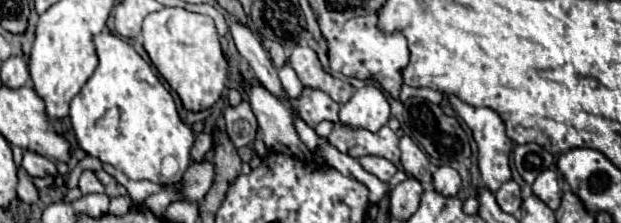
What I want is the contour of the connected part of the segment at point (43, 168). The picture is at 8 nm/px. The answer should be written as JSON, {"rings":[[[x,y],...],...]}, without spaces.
{"rings":[[[24,151],[20,167],[30,175],[30,177],[46,177],[46,175],[56,175],[56,165],[48,157],[34,153],[34,151]]]}

